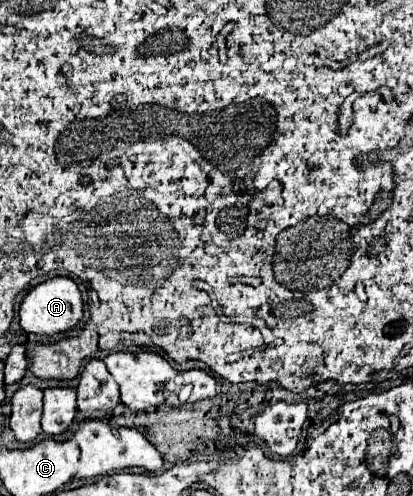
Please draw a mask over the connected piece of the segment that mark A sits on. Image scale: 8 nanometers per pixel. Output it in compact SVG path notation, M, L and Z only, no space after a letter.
M54 276L46 282L40 282L38 286L30 288L28 294L22 298L20 304L20 326L26 332L36 332L36 334L58 334L74 328L78 320L82 318L82 298L76 282L66 276Z

